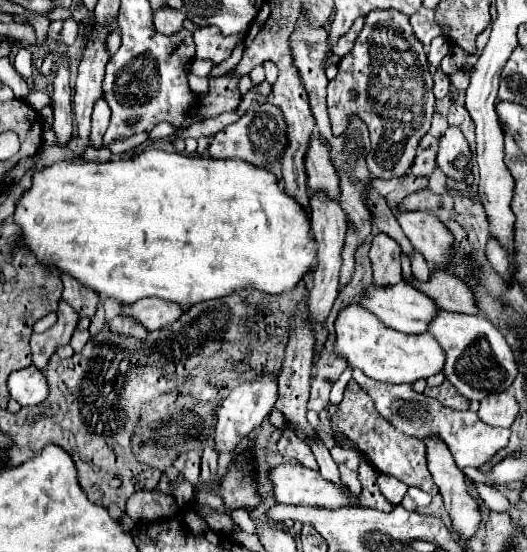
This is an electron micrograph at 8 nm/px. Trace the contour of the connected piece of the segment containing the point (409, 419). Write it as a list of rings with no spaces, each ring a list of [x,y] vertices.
[[[354,369],[354,377],[356,377],[356,383],[360,387],[364,387],[366,393],[372,395],[376,411],[384,419],[388,419],[388,423],[392,423],[404,435],[410,435],[420,441],[426,441],[430,437],[440,437],[448,445],[448,449],[460,469],[462,467],[480,467],[498,449],[506,447],[506,443],[508,443],[508,437],[510,437],[508,429],[490,427],[490,425],[482,423],[478,419],[478,415],[472,411],[452,411],[452,409],[444,407],[440,401],[414,391],[414,387],[410,383],[400,383],[400,385],[376,383],[374,379],[368,379],[360,369]]]

